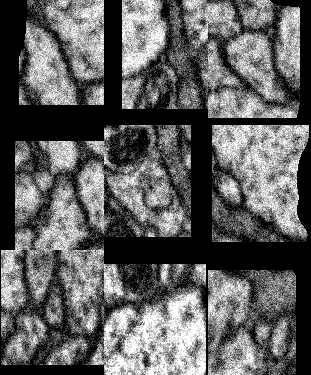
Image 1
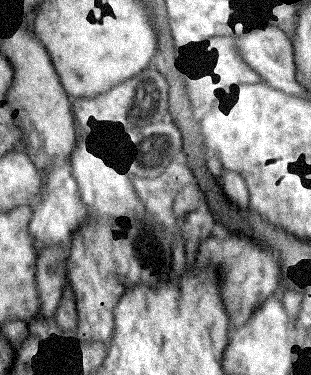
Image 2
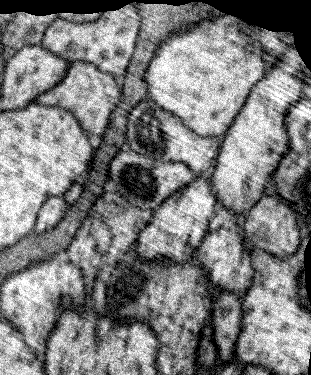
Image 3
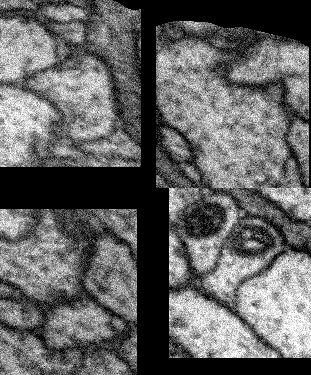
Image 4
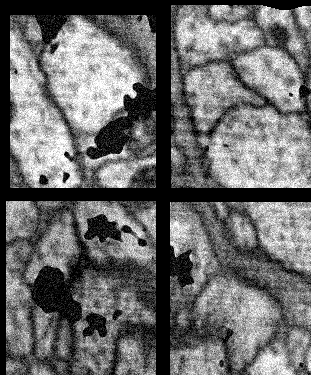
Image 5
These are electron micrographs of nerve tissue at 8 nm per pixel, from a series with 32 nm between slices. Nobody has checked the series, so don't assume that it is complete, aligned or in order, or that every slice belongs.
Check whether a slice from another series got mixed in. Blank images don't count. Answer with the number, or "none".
none

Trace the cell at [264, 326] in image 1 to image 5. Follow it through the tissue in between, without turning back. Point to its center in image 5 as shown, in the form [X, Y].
[298, 340]

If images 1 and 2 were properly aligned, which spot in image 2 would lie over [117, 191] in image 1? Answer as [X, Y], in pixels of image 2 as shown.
[145, 196]

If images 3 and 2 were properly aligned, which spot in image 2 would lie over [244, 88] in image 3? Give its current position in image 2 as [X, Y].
[53, 48]

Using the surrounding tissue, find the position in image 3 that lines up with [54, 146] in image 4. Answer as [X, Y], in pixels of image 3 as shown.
[98, 317]

